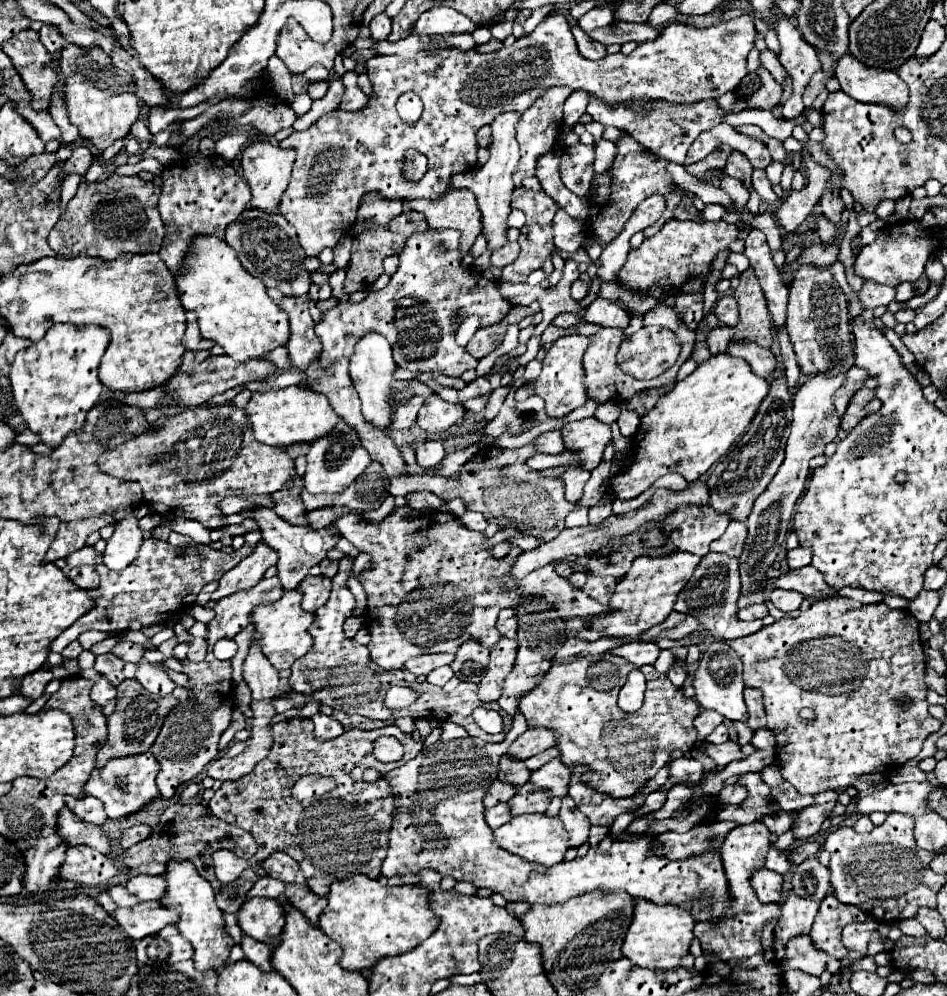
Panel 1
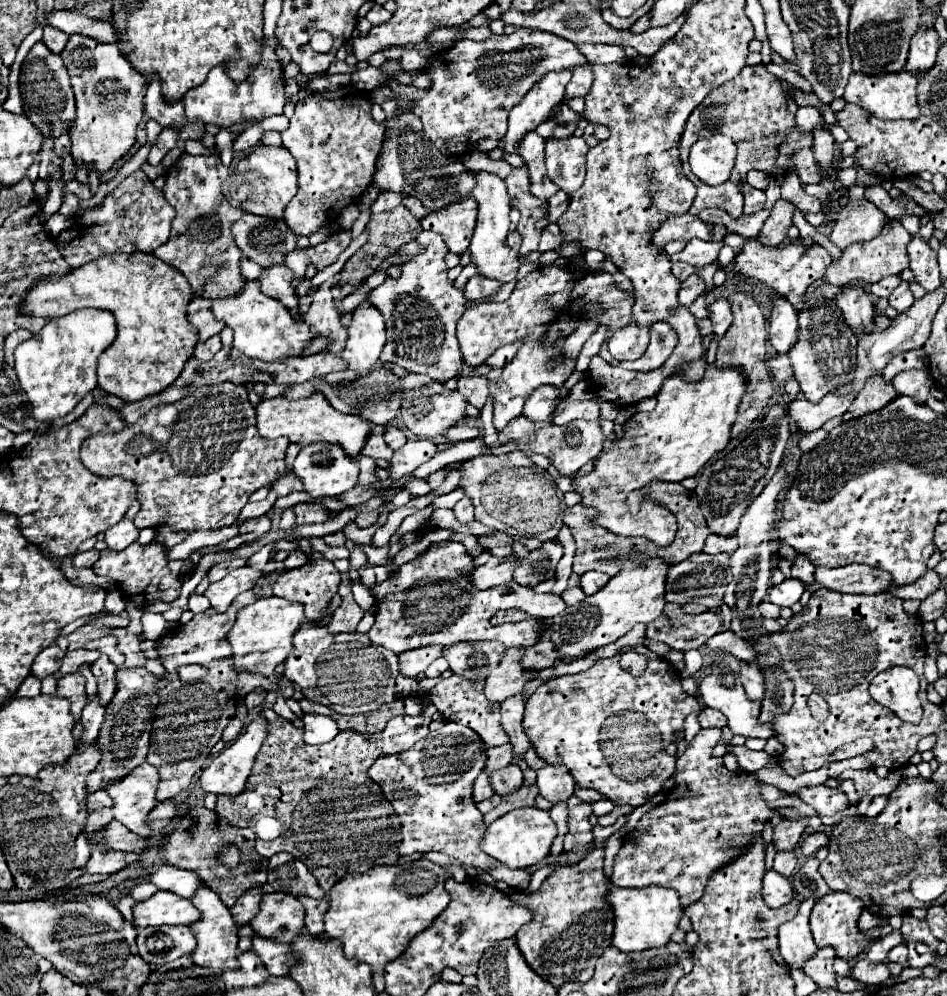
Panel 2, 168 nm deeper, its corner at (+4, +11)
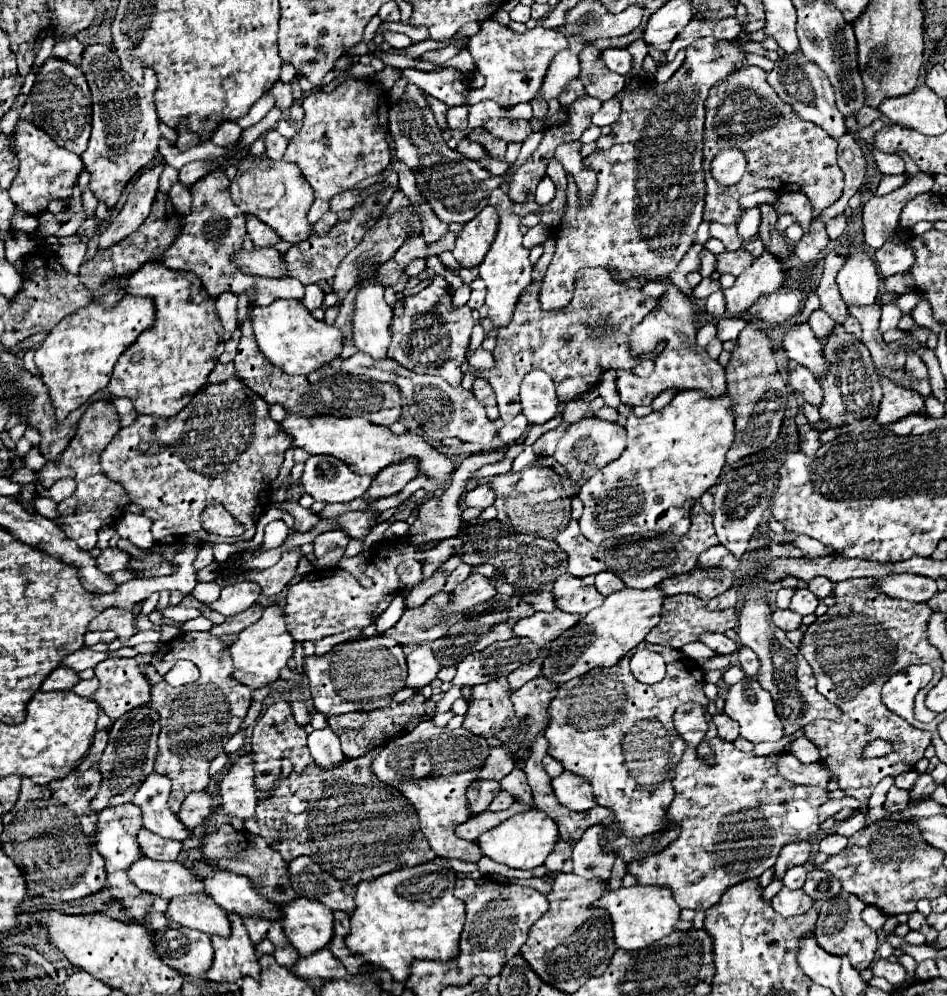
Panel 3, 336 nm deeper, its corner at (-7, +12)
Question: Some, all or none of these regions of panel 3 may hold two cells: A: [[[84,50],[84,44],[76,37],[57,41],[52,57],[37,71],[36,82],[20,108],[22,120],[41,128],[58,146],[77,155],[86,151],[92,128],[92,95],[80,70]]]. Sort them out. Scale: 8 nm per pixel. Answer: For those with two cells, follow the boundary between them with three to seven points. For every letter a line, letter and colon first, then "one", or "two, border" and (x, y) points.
A: two, border (52, 57), (64, 59), (79, 67)

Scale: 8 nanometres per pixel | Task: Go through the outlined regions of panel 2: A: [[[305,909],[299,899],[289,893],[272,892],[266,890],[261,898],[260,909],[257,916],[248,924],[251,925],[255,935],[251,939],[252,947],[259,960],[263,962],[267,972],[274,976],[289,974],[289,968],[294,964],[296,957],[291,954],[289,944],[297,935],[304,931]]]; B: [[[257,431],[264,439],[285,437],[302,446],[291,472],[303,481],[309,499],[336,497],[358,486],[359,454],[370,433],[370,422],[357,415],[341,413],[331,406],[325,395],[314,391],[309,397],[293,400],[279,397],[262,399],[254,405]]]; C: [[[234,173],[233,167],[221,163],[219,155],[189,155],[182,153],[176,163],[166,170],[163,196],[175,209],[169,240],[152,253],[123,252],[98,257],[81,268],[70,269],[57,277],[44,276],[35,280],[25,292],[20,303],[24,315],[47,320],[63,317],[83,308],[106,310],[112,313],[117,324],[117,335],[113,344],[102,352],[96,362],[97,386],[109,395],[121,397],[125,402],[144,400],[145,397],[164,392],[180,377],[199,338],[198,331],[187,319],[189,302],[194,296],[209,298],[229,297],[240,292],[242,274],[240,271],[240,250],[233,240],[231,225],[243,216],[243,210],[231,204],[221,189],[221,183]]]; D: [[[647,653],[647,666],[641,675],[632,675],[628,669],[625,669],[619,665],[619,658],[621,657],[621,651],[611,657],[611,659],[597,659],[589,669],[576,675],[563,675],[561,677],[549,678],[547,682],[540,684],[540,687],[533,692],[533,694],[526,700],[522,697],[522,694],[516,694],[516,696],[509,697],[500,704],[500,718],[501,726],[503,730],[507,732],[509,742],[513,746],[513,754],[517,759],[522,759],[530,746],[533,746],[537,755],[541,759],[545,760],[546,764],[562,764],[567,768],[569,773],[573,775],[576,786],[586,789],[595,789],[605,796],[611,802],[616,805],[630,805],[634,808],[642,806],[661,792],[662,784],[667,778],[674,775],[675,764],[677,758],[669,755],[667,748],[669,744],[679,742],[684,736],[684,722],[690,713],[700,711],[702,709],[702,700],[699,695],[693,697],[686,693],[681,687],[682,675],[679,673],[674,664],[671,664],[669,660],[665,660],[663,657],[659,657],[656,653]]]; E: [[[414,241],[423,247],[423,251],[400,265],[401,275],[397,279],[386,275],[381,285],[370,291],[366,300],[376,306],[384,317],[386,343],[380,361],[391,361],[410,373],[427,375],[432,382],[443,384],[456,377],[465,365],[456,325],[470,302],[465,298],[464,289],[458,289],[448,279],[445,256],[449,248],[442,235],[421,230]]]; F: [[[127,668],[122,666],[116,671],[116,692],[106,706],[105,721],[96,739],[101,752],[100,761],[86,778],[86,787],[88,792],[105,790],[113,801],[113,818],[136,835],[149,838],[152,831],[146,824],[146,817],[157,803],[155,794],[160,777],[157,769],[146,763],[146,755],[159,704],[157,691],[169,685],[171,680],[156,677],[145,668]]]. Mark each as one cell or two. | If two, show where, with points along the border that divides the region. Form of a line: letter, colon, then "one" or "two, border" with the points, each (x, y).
A: two, border (255, 934), (272, 938), (288, 944)
B: two, border (302, 447), (316, 441), (325, 441), (337, 443), (347, 455), (358, 456)
C: two, border (151, 254), (176, 268), (186, 279), (194, 295)
D: two, border (525, 700), (522, 727), (532, 745)
E: one
F: two, border (145, 762), (137, 765), (121, 778), (110, 782), (104, 789)

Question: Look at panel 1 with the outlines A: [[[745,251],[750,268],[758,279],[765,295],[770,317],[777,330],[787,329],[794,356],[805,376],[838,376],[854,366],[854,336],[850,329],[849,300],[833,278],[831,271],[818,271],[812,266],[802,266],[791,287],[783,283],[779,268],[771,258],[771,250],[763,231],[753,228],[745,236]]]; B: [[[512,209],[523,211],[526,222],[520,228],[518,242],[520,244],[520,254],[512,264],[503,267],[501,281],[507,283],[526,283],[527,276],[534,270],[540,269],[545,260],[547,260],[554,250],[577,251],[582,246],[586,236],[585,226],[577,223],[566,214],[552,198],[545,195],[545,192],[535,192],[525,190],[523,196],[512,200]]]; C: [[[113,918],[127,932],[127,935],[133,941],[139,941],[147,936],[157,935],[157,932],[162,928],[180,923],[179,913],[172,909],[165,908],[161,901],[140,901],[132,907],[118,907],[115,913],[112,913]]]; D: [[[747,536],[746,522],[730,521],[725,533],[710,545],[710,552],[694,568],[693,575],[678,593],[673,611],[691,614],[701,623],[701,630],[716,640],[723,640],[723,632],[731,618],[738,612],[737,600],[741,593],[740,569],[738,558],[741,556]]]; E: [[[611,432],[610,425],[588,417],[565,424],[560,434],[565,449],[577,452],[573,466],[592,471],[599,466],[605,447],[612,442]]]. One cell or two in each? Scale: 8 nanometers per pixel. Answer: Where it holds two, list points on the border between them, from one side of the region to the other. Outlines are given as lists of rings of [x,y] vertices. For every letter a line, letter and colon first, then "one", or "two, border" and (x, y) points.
A: two, border (789, 287), (786, 307), (786, 328)
B: two, border (559, 207), (552, 219), (553, 242), (556, 248)
C: one
D: two, border (710, 551), (720, 552), (737, 558)
E: one

